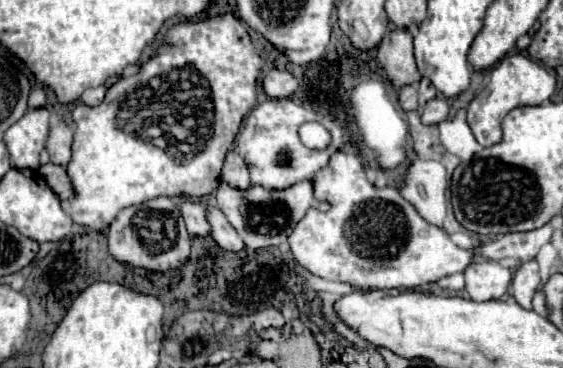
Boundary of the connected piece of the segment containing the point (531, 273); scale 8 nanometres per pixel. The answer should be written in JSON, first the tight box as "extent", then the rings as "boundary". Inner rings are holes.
{"extent":[513,260,539,310],"boundary":[[[535,260],[523,262],[513,276],[513,296],[527,310],[531,310],[531,298],[533,292],[537,290],[537,284],[539,284],[537,262]]]}

